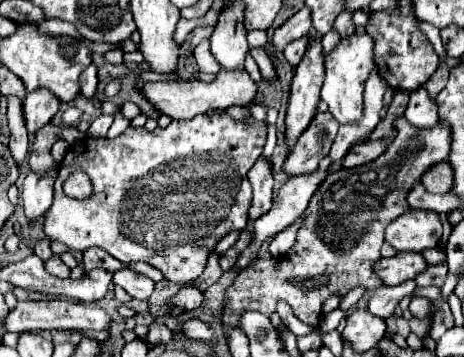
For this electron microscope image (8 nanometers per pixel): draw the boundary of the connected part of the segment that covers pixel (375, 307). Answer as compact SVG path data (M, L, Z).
M407 280L407 282L399 284L399 286L381 286L381 288L377 288L377 290L369 296L367 310L369 310L371 314L375 314L375 316L387 320L387 318L393 314L395 306L399 304L399 300L401 300L403 296L411 294L415 288L417 288L417 284L415 284L413 280Z

